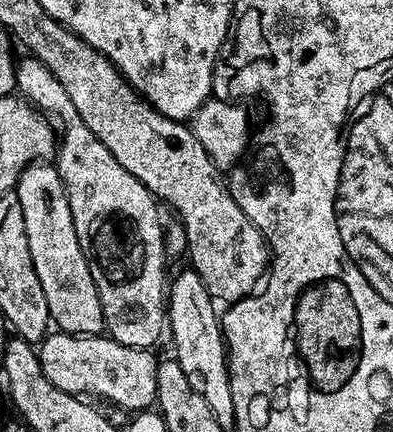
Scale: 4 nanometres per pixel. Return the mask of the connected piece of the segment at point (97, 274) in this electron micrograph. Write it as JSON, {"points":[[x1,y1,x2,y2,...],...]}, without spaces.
{"points":[[35,58,27,59,21,59,16,65,16,88,19,95,33,108,47,110,53,117,60,116,64,123,64,133,61,131,58,136,58,151,55,153,54,163,60,171,66,198,70,202,70,214,74,218,74,230,82,246,82,254,86,254,86,262,90,266,98,298,102,302,107,335,122,342,122,346,155,349,160,335,165,335,166,332,165,227,160,222,160,212,156,209,158,201,152,191,134,174,125,170,114,158,114,154,106,150,104,143,84,125,78,110,74,110,70,102,70,94,66,94,66,86,58,82,58,78,43,62]]}

